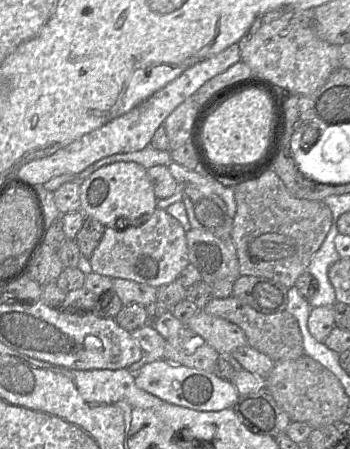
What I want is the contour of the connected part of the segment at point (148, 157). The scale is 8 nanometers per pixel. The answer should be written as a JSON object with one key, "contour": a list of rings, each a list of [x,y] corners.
{"contour":[[[148,145],[144,149],[137,152],[115,154],[105,157],[88,166],[79,174],[74,175],[74,181],[81,184],[87,177],[89,177],[94,171],[96,171],[100,167],[116,162],[135,162],[142,165],[145,169],[148,170],[149,168],[156,165],[169,166],[173,162],[173,160],[170,151],[157,150]]]}

